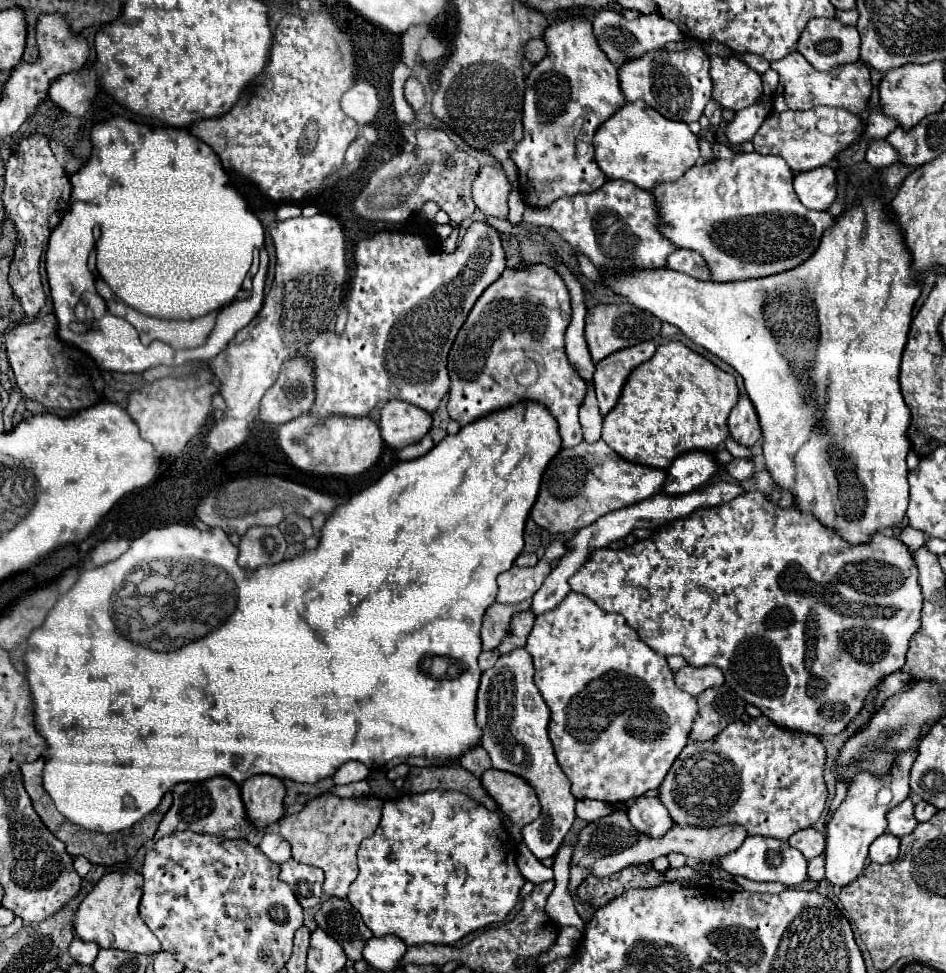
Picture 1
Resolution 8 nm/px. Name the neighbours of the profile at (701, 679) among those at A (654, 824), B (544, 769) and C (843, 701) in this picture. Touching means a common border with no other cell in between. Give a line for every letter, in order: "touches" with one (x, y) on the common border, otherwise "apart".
A: apart
B: apart
C: touches (710, 665)

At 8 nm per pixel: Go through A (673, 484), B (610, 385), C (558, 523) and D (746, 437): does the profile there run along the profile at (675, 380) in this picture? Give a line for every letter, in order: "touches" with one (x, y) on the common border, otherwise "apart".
A: touches (687, 451)
B: touches (628, 376)
C: touches (629, 459)
D: touches (728, 416)

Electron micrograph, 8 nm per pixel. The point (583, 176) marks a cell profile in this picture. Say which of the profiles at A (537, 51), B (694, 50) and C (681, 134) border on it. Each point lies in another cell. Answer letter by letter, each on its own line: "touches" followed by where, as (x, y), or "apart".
A: touches (547, 50)
B: touches (620, 86)
C: touches (593, 145)

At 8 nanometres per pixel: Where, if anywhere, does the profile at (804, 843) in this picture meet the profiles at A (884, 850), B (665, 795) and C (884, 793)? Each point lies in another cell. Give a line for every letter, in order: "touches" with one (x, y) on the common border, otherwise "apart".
A: apart
B: touches (798, 831)
C: touches (825, 841)

